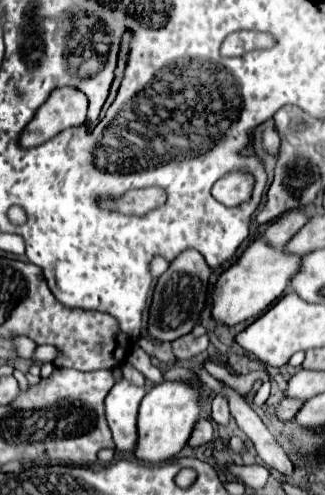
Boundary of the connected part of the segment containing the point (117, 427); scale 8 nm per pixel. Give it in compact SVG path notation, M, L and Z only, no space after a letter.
M121 379L105 399L105 417L117 451L133 451L137 443L137 411L143 397L145 387L135 387L127 379Z

